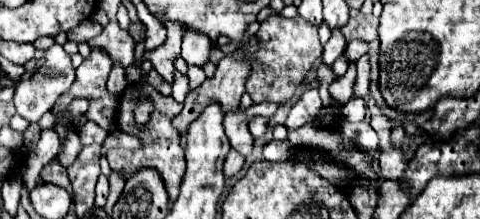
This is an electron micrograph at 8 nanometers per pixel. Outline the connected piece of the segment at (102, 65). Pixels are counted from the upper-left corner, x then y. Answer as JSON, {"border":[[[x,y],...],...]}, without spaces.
{"border":[[[93,47],[91,55],[77,67],[77,79],[71,85],[71,89],[65,91],[57,99],[57,103],[53,107],[53,113],[65,111],[75,97],[89,97],[93,101],[91,101],[91,105],[87,109],[87,117],[91,121],[95,121],[99,127],[103,127],[105,131],[111,131],[113,121],[101,115],[103,107],[115,109],[119,105],[117,97],[107,93],[107,89],[105,89],[105,83],[107,83],[107,77],[111,73],[111,67],[113,67],[113,61],[107,55],[107,51],[101,49],[101,47]]]}

